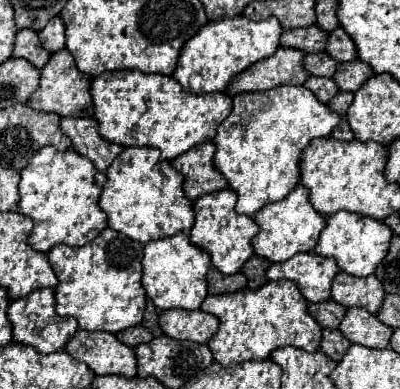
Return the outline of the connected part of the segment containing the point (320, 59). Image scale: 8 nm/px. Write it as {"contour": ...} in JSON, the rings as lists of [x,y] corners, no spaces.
{"contour":[[[324,51],[320,53],[308,53],[304,57],[304,67],[310,75],[316,77],[334,77],[334,69],[338,67],[336,61],[332,61],[332,57]]]}

